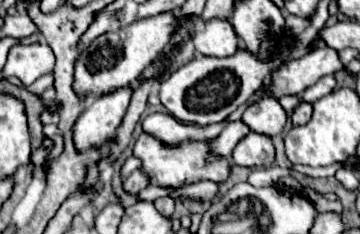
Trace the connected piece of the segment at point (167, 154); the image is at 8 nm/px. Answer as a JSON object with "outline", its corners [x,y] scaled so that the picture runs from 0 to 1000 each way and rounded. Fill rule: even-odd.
{"outline":[[[394,573],[372,624],[372,667],[394,675],[400,701],[394,718],[417,744],[422,786],[439,795],[506,795],[506,786],[533,786],[544,769],[589,769],[589,778],[617,778],[633,752],[633,718],[639,692],[628,684],[594,684],[589,667],[578,667],[578,615],[561,598],[528,598],[528,607],[506,607],[494,624],[478,632],[456,632],[433,590]]]}

